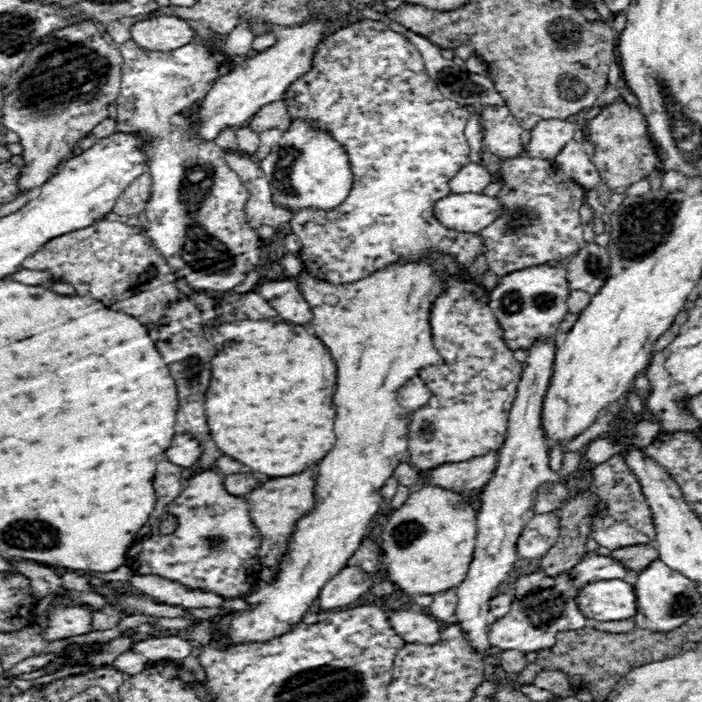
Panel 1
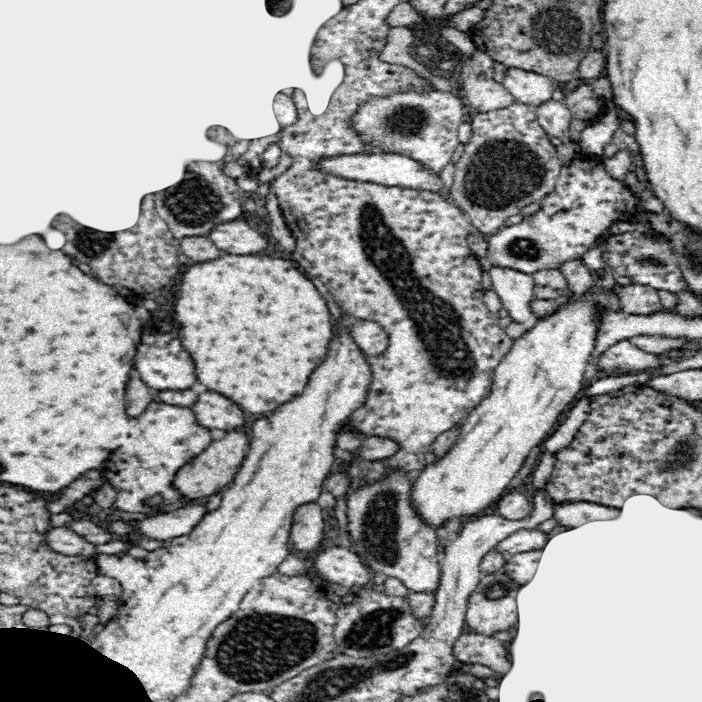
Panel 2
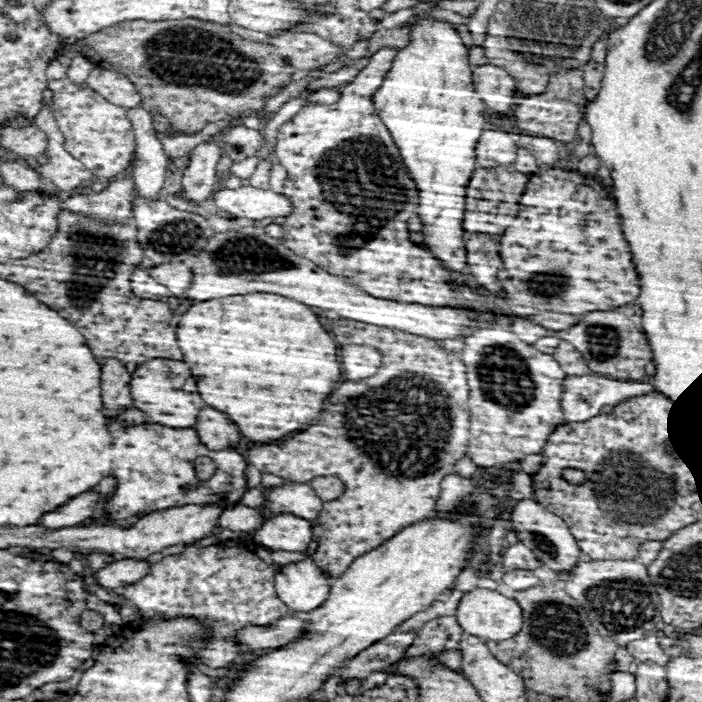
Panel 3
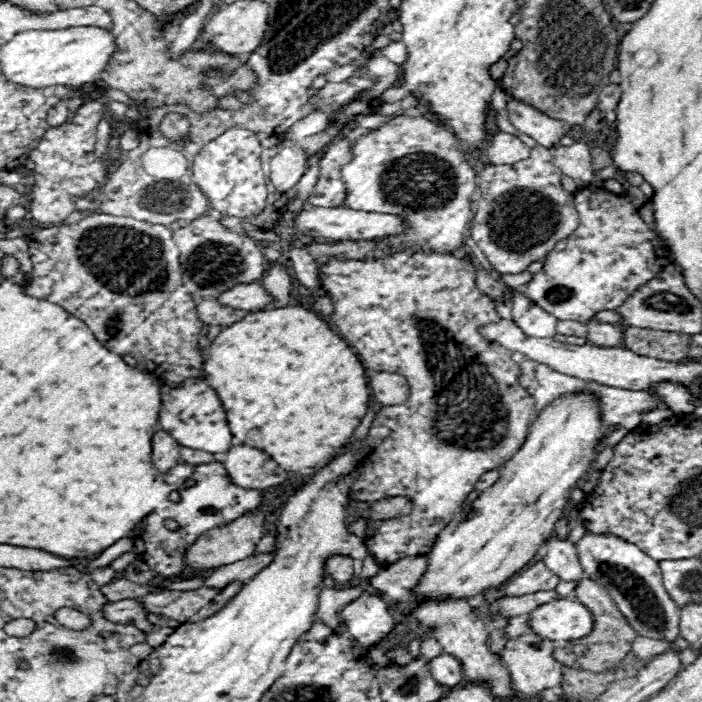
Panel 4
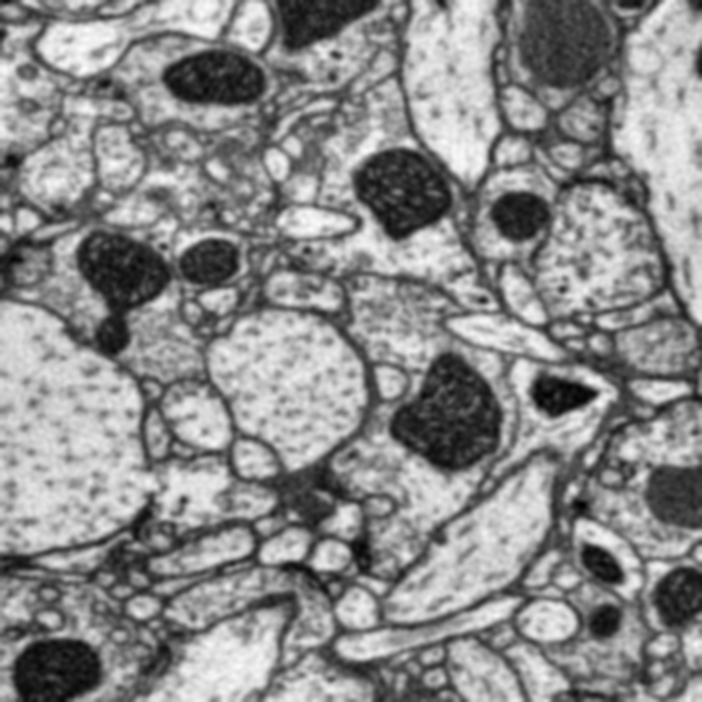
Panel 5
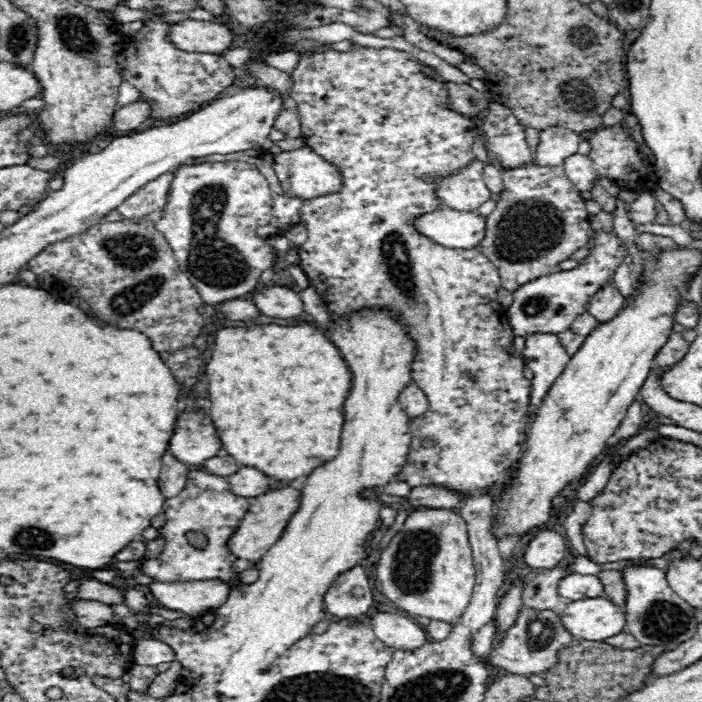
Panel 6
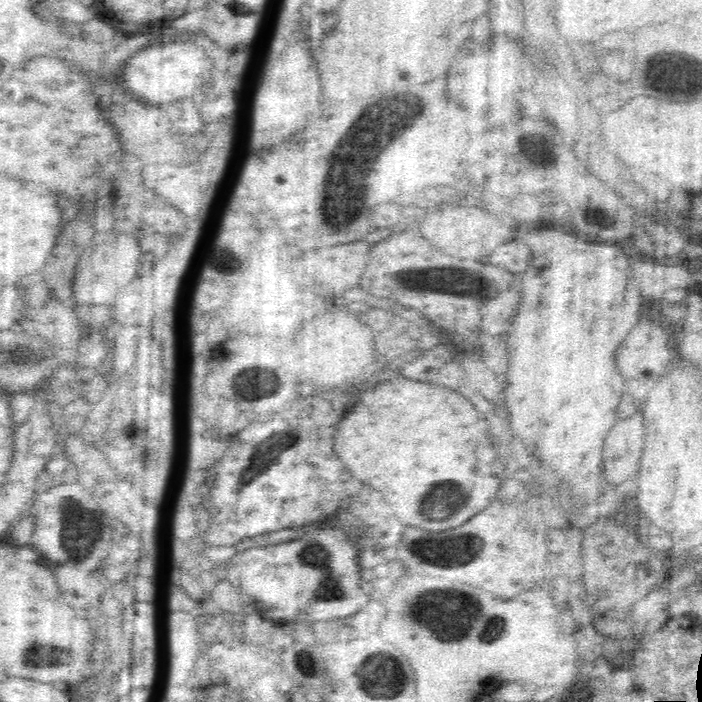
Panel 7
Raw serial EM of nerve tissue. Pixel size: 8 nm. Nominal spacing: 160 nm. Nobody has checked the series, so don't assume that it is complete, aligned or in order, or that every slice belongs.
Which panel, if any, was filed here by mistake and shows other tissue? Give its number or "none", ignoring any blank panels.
7

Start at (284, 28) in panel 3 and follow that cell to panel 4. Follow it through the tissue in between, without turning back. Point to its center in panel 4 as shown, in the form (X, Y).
(238, 29)

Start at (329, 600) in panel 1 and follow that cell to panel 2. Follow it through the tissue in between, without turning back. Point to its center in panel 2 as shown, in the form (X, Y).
(307, 531)

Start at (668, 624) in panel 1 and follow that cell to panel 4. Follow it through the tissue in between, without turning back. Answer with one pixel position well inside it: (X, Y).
(634, 579)

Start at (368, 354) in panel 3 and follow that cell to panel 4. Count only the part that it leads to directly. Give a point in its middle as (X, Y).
(391, 389)

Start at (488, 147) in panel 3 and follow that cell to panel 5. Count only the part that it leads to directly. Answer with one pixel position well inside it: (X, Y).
(512, 151)

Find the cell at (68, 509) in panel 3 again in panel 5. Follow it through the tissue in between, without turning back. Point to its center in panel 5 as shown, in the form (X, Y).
(69, 561)

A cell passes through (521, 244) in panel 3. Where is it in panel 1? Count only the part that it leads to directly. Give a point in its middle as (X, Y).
(529, 305)

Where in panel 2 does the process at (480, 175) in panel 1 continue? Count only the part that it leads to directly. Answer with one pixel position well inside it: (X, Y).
(424, 126)

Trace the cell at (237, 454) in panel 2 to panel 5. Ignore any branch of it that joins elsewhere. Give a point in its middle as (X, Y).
(227, 545)

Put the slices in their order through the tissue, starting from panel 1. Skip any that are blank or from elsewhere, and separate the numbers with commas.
1, 6, 2, 4, 5, 3

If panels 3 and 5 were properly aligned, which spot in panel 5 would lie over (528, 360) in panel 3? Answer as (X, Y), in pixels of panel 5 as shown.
(560, 363)

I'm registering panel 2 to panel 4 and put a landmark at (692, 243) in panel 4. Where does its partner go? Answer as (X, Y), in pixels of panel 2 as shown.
(668, 199)

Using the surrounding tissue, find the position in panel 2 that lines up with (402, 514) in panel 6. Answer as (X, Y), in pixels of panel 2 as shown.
(367, 457)

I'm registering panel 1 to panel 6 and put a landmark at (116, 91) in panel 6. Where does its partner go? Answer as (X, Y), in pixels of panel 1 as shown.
(101, 88)

